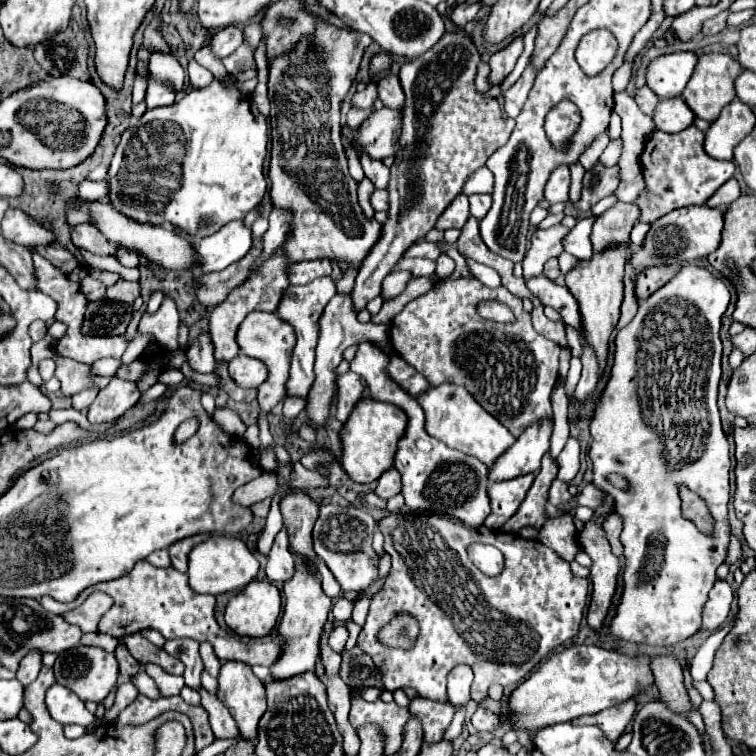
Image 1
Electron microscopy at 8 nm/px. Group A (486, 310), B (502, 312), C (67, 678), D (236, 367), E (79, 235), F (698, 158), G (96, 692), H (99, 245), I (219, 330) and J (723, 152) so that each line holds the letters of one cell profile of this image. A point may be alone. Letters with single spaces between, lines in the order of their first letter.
A B
C G
D
E H
F
I
J

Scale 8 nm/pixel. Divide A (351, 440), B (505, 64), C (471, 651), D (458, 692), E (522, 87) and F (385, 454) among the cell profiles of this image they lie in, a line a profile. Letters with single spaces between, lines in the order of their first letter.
A F
B
C
D
E

